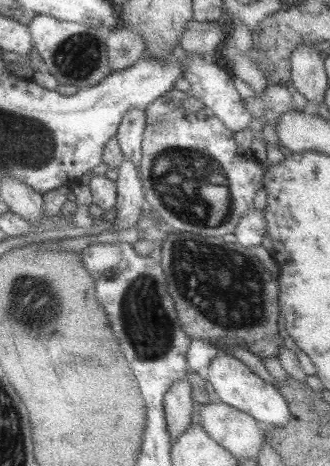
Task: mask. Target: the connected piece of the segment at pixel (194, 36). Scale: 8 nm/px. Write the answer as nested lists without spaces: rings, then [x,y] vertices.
[[[191,19],[182,32],[180,45],[185,53],[211,59],[224,38],[216,22],[197,22]]]

